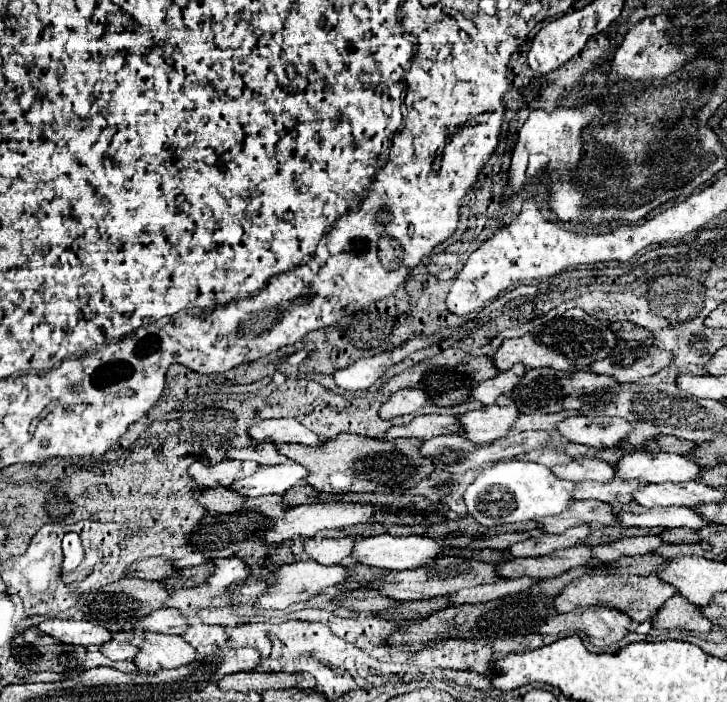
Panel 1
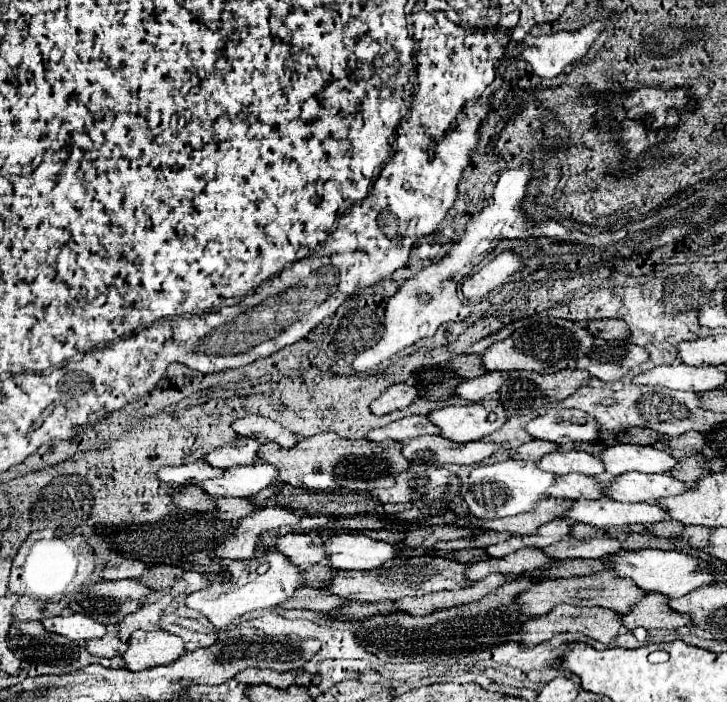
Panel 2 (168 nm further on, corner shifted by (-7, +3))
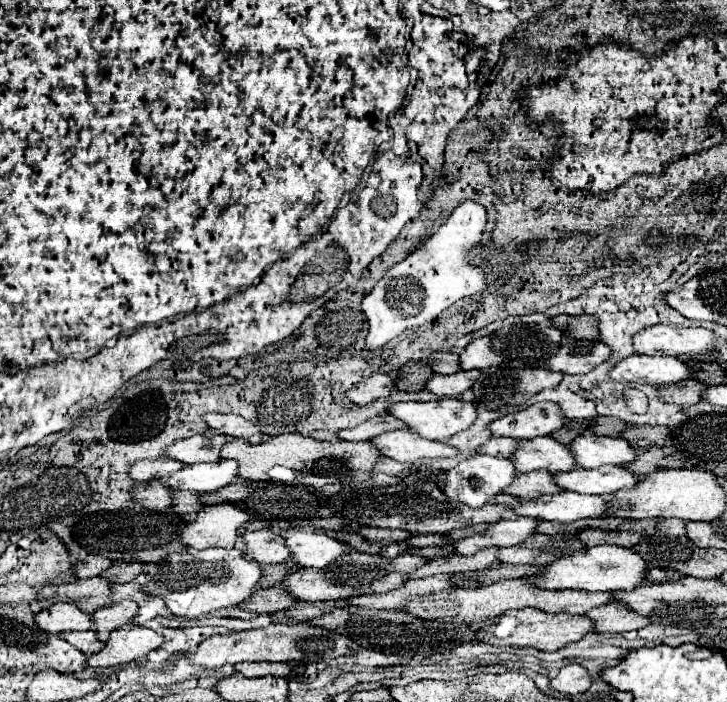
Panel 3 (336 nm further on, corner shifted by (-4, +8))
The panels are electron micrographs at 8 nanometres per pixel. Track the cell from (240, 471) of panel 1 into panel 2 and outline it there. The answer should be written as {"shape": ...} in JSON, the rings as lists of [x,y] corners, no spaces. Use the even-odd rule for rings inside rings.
{"shape":[[[192,463],[192,465],[180,465],[180,467],[162,467],[158,471],[158,479],[170,483],[172,487],[182,487],[186,483],[202,483],[206,479],[214,479],[218,475],[224,475],[224,469],[210,467],[208,463]]]}

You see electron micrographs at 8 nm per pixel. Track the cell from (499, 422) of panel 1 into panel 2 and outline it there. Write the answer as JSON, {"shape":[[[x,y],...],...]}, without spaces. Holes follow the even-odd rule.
{"shape":[[[484,399],[478,403],[436,409],[428,417],[440,427],[446,439],[468,443],[480,441],[498,431],[506,423],[506,409],[498,399]]]}

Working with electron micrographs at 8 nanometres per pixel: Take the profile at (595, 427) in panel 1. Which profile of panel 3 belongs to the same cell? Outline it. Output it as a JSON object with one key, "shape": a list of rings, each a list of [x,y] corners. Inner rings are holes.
{"shape":[[[539,402],[525,410],[517,410],[499,420],[493,420],[487,428],[493,436],[527,440],[537,436],[549,436],[551,432],[559,430],[565,422],[565,416],[553,402]]]}

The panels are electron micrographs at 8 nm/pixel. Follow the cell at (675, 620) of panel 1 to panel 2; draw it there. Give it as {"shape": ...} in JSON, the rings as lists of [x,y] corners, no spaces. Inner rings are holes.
{"shape":[[[658,593],[646,595],[640,603],[632,607],[628,615],[622,617],[624,627],[628,629],[636,629],[636,627],[676,629],[676,627],[690,625],[690,619],[686,619],[686,615],[678,615],[676,611],[670,611],[670,607],[666,607],[666,599],[668,599],[666,595],[658,595]]]}

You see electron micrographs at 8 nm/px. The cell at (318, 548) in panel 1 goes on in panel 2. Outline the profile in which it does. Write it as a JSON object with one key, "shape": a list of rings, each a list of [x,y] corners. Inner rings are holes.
{"shape":[[[288,533],[284,537],[278,537],[276,549],[286,555],[294,565],[300,569],[310,569],[314,565],[330,565],[330,559],[326,559],[324,549],[326,539],[322,535],[308,535],[308,533]]]}

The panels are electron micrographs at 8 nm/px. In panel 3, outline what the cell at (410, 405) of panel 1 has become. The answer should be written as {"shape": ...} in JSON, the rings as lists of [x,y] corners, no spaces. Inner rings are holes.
{"shape":[[[371,374],[369,378],[361,380],[357,386],[347,390],[347,398],[359,406],[365,406],[377,398],[387,398],[393,390],[393,380],[387,374]]]}

